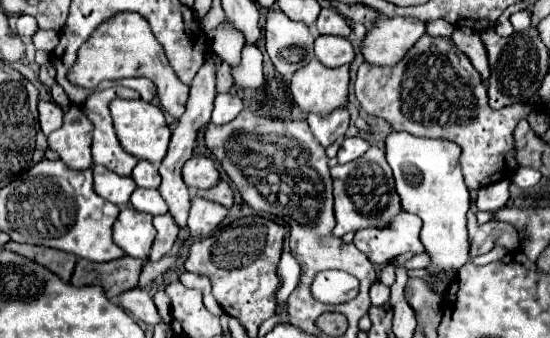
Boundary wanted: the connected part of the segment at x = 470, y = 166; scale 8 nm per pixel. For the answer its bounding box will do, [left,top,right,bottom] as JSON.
[355,34,531,190]

